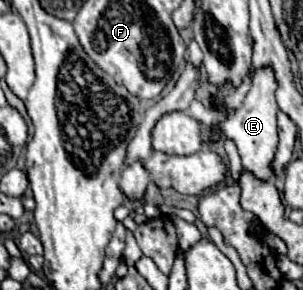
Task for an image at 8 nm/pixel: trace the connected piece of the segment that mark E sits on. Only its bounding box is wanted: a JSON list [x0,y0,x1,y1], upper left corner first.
[190,67,278,179]

